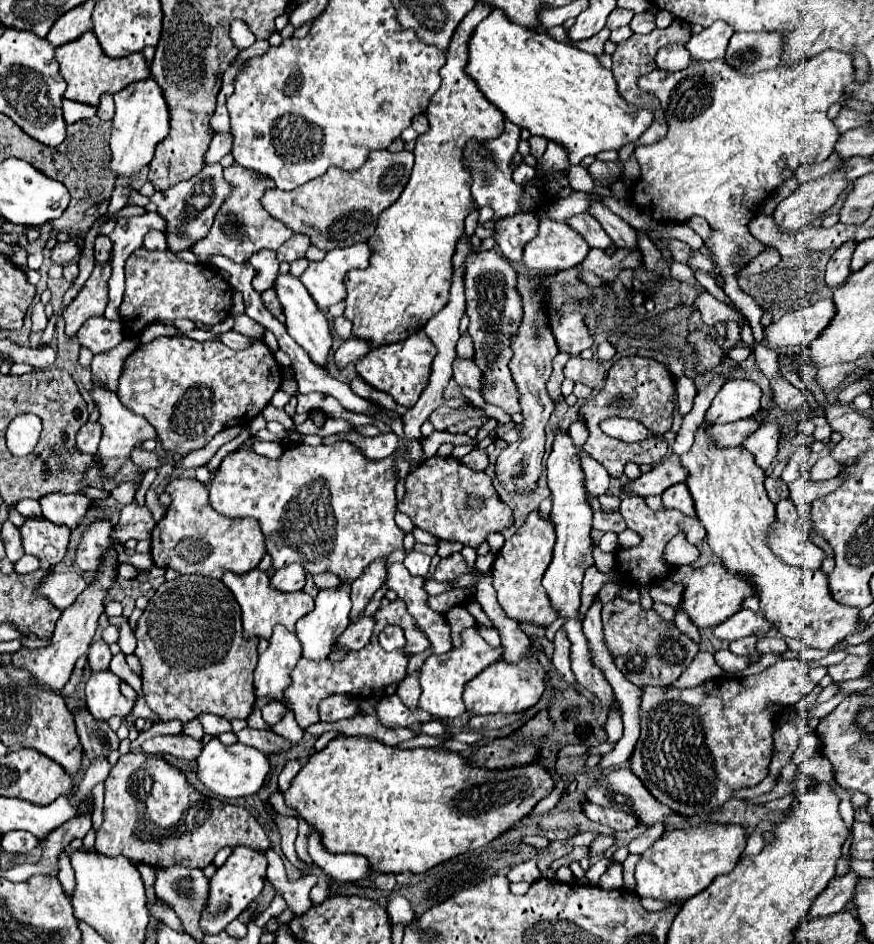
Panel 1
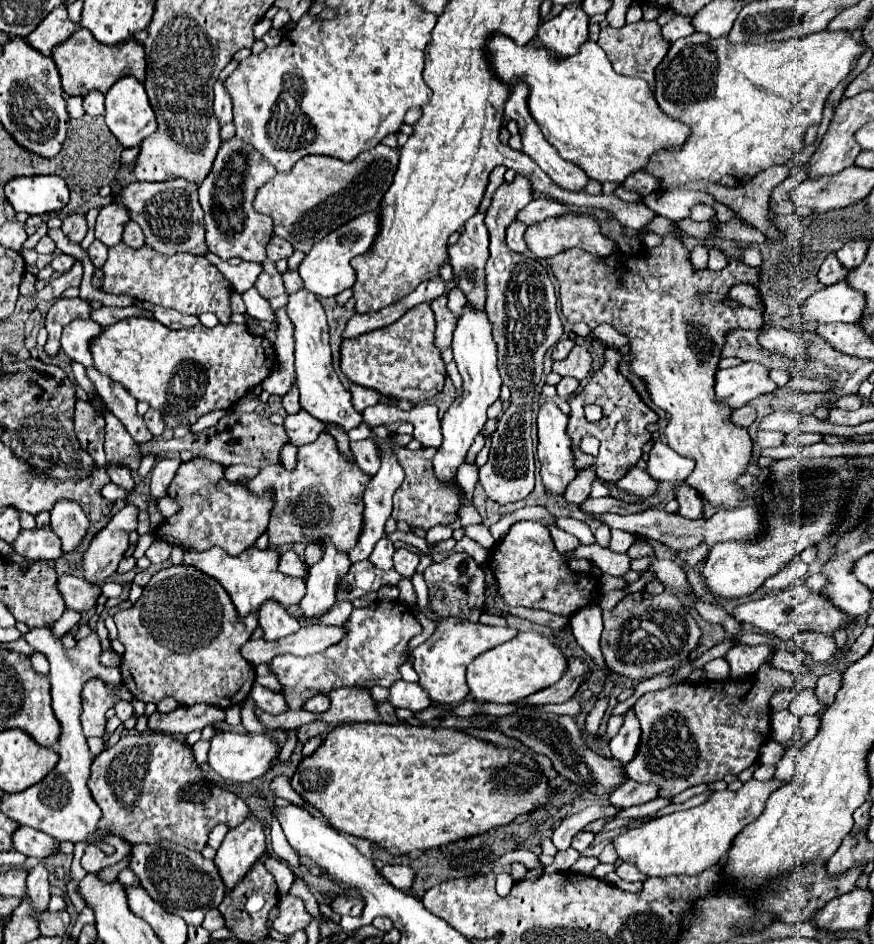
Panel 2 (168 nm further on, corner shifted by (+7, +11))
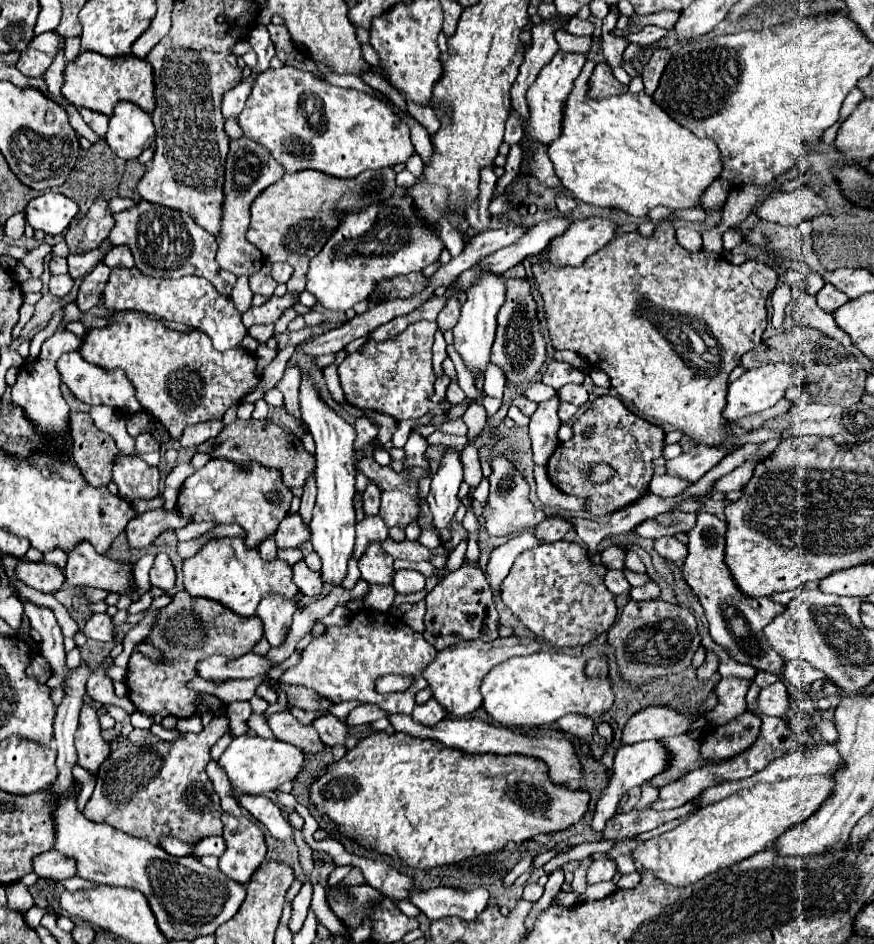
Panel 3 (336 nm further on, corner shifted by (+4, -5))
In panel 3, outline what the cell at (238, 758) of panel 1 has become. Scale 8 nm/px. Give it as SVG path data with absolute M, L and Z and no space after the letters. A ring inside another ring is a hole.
M238 736L232 740L232 744L224 750L220 756L220 766L226 770L228 780L232 788L250 792L250 794L262 794L262 792L272 792L280 784L294 780L302 768L304 768L304 752L288 742L280 742L276 738L260 738L260 736Z

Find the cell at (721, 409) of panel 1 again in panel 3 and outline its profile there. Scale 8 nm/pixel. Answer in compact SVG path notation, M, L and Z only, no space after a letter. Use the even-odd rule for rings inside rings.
M778 362L778 364L766 364L766 366L760 366L760 368L754 368L754 370L746 370L736 382L730 384L728 396L726 396L728 404L722 412L722 416L728 422L732 422L732 420L740 420L748 414L772 408L784 396L784 392L788 388L802 384L802 380L804 380L802 368L794 362ZM798 372L800 372L800 376L798 376Z

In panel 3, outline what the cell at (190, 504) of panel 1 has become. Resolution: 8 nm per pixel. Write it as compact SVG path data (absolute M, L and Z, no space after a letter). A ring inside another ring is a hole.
M212 458L182 484L176 508L192 522L240 524L246 530L246 544L252 548L276 532L278 524L290 510L292 498L292 490L284 486L280 470L262 468L262 464L254 460L242 468L232 460Z

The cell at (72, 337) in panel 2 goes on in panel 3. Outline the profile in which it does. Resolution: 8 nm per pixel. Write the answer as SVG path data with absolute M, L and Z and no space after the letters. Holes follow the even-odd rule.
M68 352L62 354L58 360L58 372L62 382L70 388L70 392L84 404L106 404L112 406L124 414L136 414L136 412L144 412L142 404L136 400L136 396L124 396L124 376L118 370L106 370L106 368L98 368L92 366L90 362L86 362L78 352Z

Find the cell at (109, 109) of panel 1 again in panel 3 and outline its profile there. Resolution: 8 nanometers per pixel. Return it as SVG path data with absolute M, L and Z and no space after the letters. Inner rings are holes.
M82 108L80 110L84 122L98 134L98 136L104 136L106 134L106 128L108 128L108 118L100 112L94 112L94 110L88 110L88 108Z

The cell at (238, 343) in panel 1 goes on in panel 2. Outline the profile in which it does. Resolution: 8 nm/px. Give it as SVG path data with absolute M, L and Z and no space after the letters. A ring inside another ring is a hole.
M135 302L135 304L141 306L141 308L147 308L147 310L153 310L155 320L159 320L161 324L165 324L171 330L193 328L193 326L199 324L199 318L195 318L195 316L187 316L187 314L181 314L181 312L175 312L175 310L167 310L167 308L155 306L151 302Z

